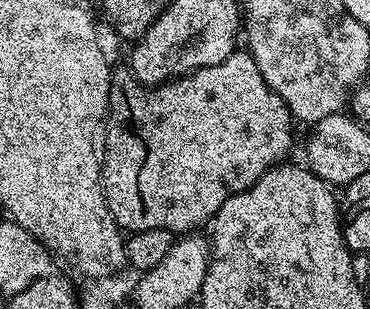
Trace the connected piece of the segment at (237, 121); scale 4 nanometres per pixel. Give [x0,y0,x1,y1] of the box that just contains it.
[102,52,294,236]

